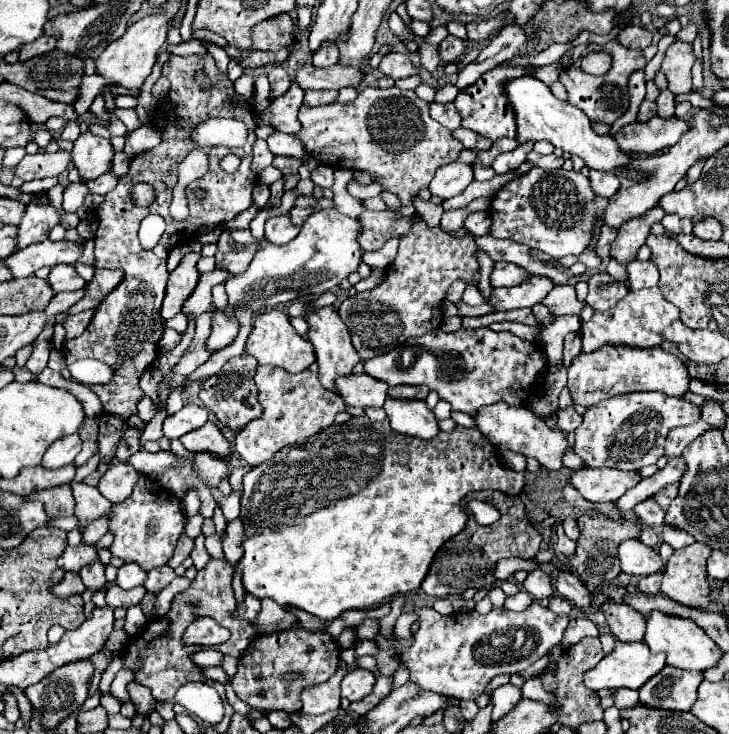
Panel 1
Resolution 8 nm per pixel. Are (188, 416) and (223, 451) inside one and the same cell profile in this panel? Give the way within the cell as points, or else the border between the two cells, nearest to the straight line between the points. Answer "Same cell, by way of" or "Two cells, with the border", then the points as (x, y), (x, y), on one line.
Two cells, with the border (180, 440), (187, 433), (206, 425), (209, 420)

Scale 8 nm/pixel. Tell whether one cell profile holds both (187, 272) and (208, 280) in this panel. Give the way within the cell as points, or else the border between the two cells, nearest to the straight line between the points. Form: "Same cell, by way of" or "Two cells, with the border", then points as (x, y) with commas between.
Two cells, with the border (182, 312), (182, 306), (185, 306), (186, 298), (189, 298), (190, 294), (193, 294), (194, 286), (197, 286), (197, 283), (200, 279), (200, 274)

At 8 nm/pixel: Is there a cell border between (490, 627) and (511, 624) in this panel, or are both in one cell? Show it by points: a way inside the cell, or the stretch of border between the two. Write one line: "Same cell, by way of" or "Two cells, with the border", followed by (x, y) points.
Same cell, by way of (498, 618)

